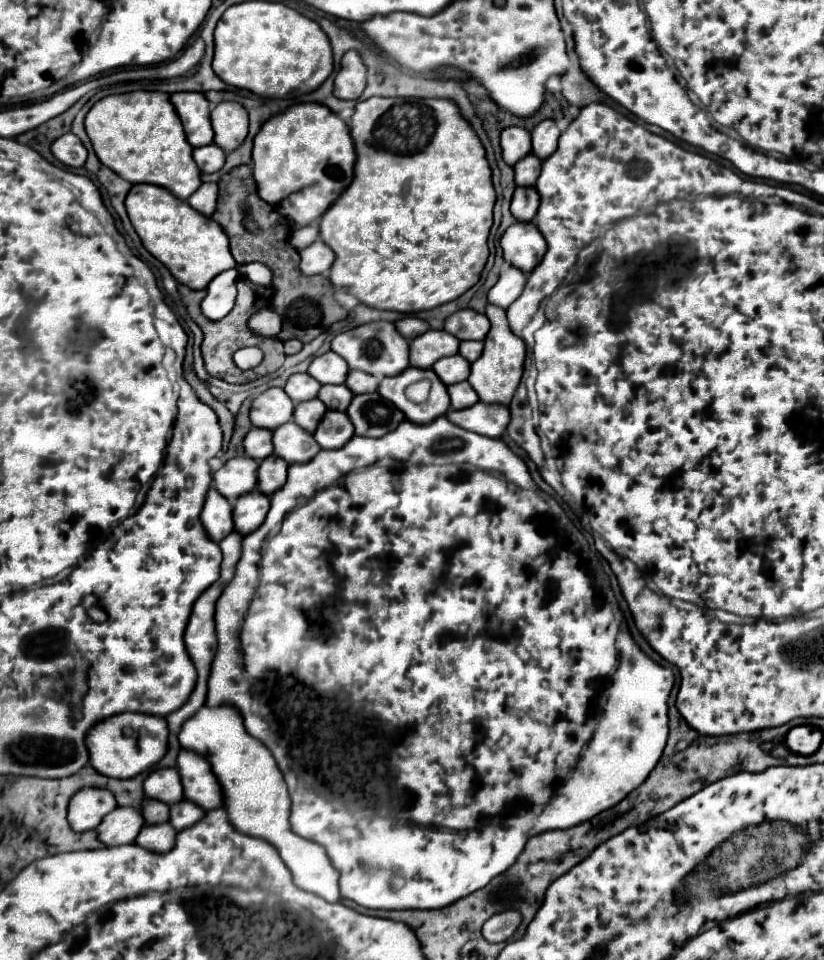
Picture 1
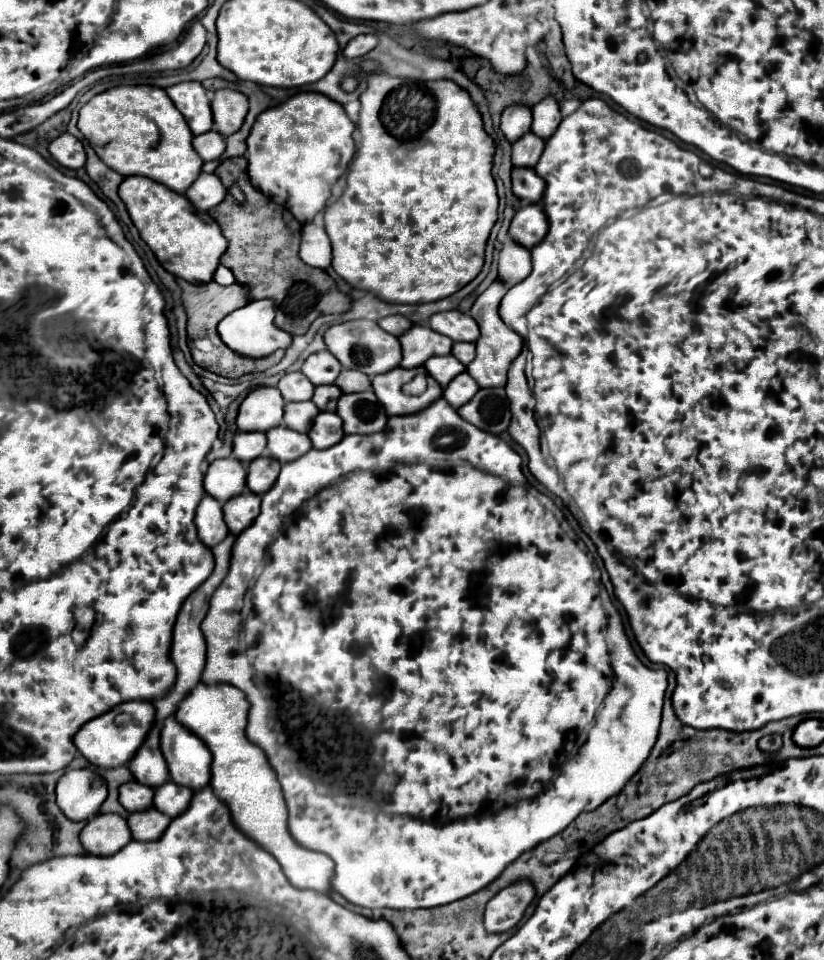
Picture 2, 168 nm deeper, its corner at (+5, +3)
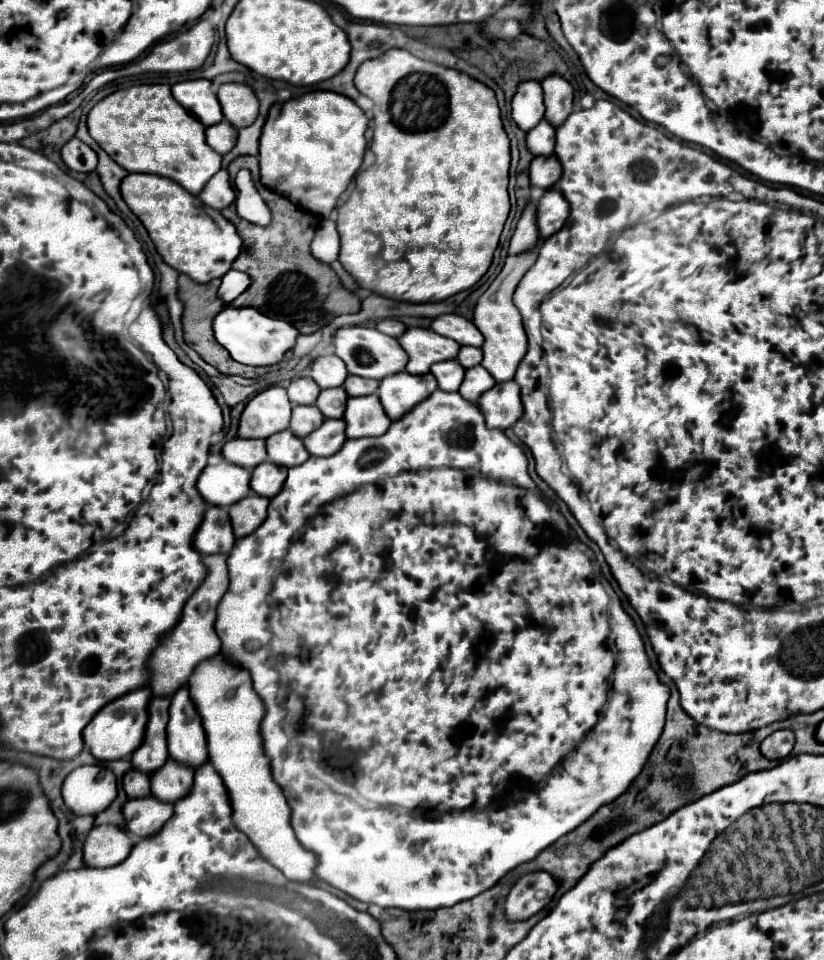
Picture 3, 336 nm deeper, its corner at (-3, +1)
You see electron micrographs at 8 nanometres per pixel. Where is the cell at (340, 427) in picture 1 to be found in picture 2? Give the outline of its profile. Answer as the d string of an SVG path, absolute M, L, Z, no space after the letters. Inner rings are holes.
M319 412L311 430L307 432L313 448L325 450L325 448L331 448L337 442L341 442L341 438L345 436L341 426L343 426L343 422L335 412Z

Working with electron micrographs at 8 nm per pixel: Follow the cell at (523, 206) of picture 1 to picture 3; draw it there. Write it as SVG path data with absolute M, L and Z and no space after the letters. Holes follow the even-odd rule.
M537 156L529 166L529 180L533 188L549 190L561 178L561 164L555 156Z

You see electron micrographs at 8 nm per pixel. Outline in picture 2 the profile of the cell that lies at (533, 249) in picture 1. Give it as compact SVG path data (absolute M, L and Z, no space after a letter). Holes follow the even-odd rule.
M527 204L517 210L509 234L511 238L515 238L515 242L523 242L523 246L533 248L535 244L541 242L547 230L549 230L549 222L541 204Z

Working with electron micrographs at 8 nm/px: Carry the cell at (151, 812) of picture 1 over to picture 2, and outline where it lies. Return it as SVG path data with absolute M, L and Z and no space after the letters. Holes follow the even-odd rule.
M135 780L119 788L119 802L127 812L139 812L139 810L151 808L151 798L153 798L153 788L143 786Z

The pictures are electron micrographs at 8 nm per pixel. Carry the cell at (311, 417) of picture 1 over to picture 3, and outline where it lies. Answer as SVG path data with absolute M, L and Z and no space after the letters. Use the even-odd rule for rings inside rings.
M293 406L293 418L291 418L291 432L295 432L295 436L303 438L307 434L311 434L315 428L319 428L319 424L323 424L325 416L319 412L317 406Z

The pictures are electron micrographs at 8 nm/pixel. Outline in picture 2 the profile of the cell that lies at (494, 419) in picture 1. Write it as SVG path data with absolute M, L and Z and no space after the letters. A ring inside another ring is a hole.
M481 388L465 406L459 408L459 414L485 432L501 434L511 422L505 388Z

